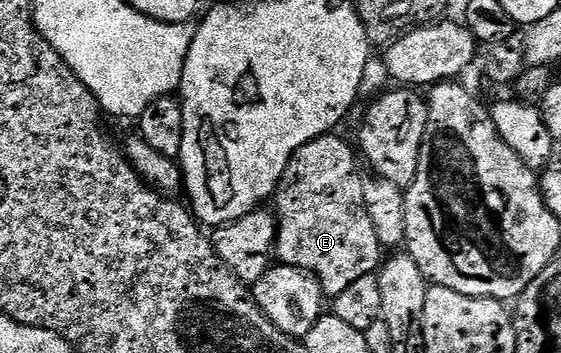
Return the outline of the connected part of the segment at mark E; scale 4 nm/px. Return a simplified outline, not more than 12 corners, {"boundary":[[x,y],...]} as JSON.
{"boundary":[[295,151],[275,258],[328,297],[382,263],[357,152]]}

